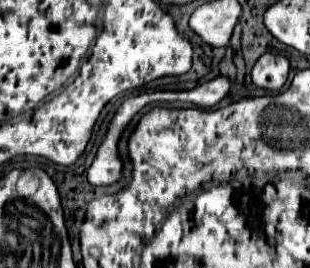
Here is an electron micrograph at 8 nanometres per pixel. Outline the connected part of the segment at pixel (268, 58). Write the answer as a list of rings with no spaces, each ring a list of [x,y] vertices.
[[[265,53],[257,59],[251,71],[251,81],[255,87],[265,91],[279,91],[289,77],[289,61],[283,55]]]

